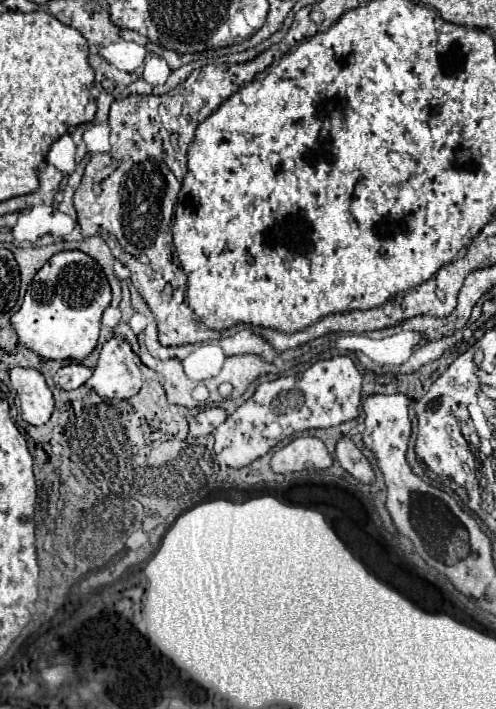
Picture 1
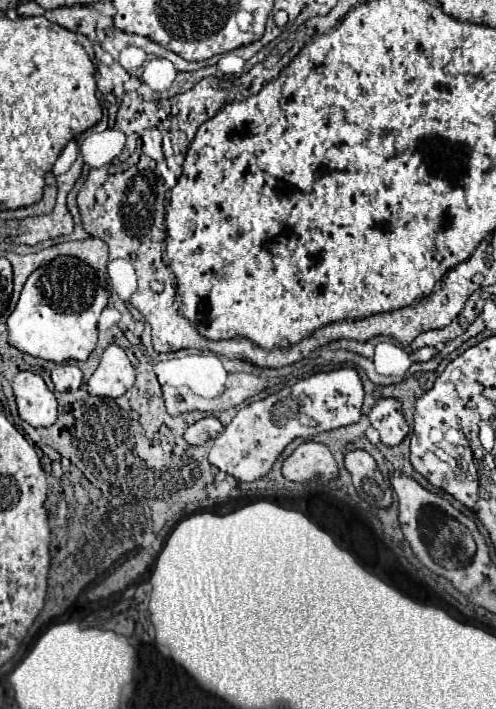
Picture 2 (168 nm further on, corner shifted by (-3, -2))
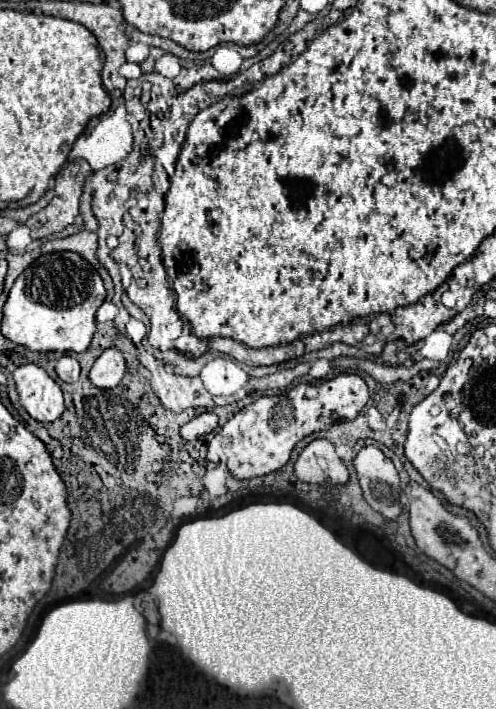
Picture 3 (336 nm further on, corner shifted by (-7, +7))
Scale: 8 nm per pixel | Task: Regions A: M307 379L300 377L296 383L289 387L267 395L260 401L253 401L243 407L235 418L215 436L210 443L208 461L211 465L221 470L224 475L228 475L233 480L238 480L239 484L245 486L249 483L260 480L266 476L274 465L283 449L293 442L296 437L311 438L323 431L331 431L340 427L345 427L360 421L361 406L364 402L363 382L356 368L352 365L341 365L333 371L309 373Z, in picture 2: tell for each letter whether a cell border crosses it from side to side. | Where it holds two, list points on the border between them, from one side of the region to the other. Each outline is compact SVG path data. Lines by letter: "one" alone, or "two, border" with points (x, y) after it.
A: one

